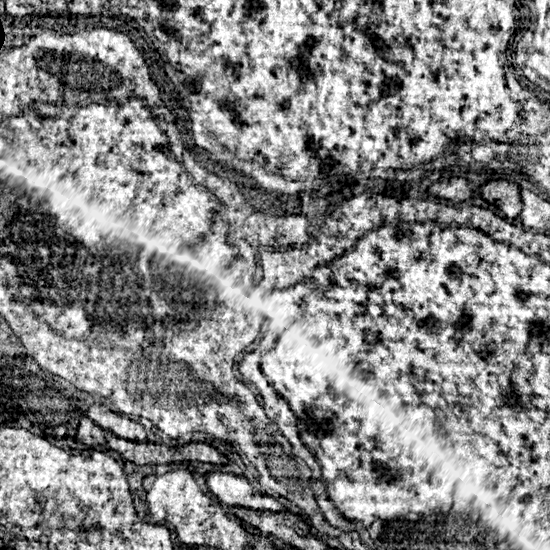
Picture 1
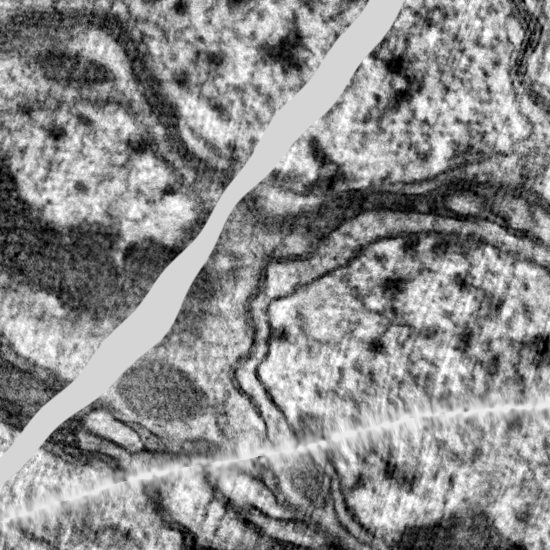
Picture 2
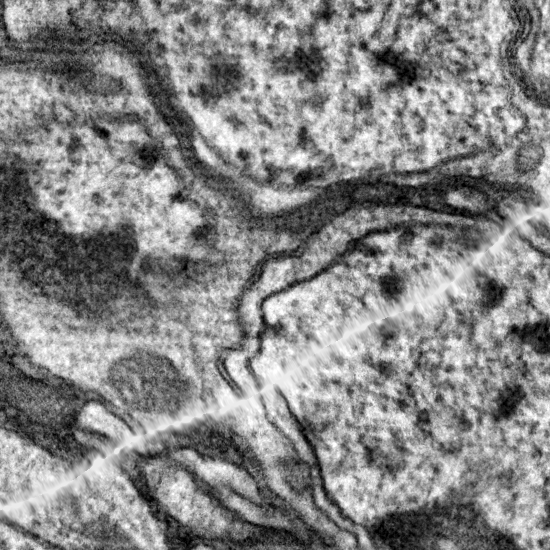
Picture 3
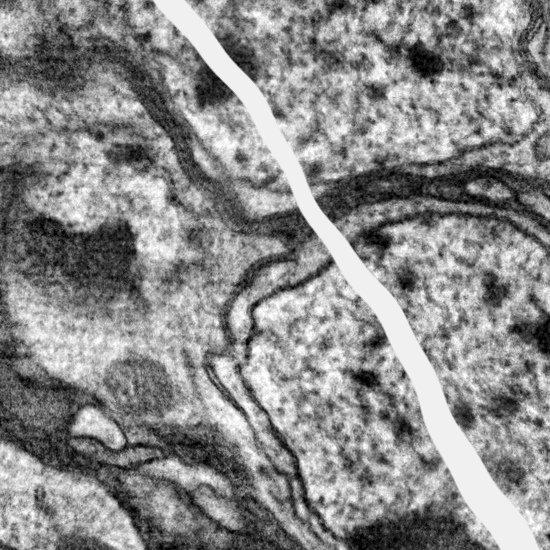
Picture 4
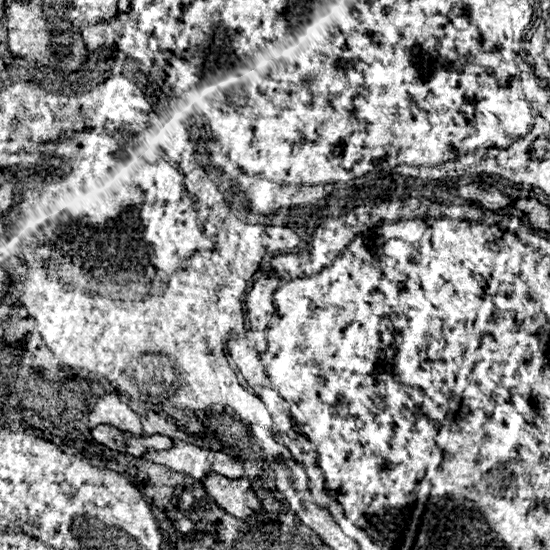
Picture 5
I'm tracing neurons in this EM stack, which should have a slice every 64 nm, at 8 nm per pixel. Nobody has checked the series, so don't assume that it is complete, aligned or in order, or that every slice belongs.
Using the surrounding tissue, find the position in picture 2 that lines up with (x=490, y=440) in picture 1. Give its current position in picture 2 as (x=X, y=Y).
(x=513, y=450)

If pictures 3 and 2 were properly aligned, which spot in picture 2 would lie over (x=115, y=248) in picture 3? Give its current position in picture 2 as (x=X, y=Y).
(x=100, y=237)

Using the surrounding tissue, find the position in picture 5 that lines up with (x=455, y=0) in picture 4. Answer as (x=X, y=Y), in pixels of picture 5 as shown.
(x=453, y=1)

